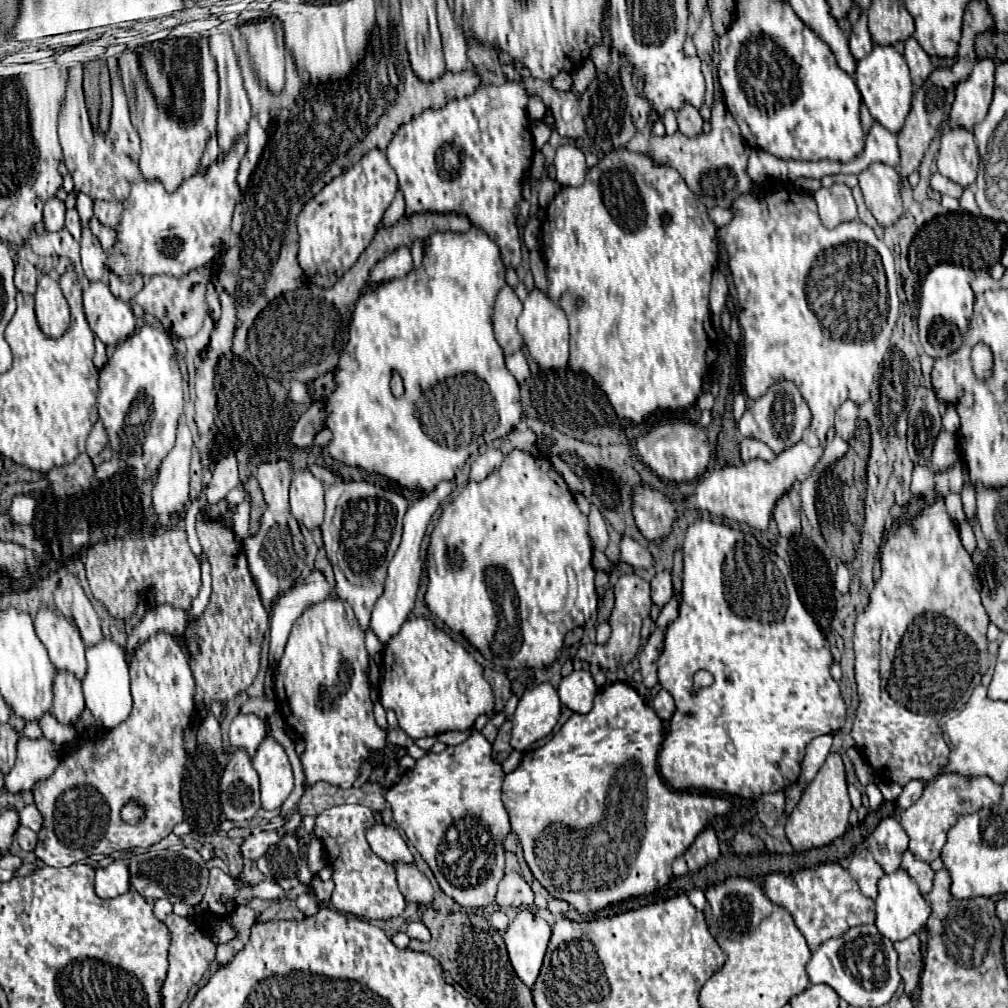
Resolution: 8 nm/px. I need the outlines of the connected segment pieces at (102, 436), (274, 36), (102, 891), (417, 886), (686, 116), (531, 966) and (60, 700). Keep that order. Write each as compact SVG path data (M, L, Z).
M100 420L92 426L90 430L90 436L86 440L86 453L90 458L97 456L102 452L102 448L108 444L108 434L106 434L106 428L104 424L100 424Z
M276 16L248 22L240 28L248 42L248 52L254 60L260 84L272 93L284 88L284 30Z
M122 860L96 870L96 894L100 898L116 898L132 888L128 866Z
M396 864L396 876L400 892L408 902L428 904L432 900L432 884L414 864Z
M684 104L684 108L680 108L676 118L678 118L678 130L684 136L692 138L702 134L702 116L696 108L692 108L692 104Z
M520 908L504 932L508 956L518 978L532 988L550 940L550 924L536 908Z
M56 672L52 690L54 690L52 714L64 724L74 724L84 710L80 680L76 680L72 672Z

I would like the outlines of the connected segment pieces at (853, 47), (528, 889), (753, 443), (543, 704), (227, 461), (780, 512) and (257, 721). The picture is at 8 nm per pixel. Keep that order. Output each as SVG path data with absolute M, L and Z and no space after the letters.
M862 14L860 20L854 24L852 28L852 34L850 34L850 52L856 60L864 58L870 50L874 48L874 42L872 42L872 36L868 32L868 24L866 24L866 16Z
M506 872L504 878L498 884L496 902L500 908L520 908L520 906L532 906L534 892L532 886L522 878L518 872Z
M744 438L740 442L740 454L742 454L742 460L748 462L752 458L762 458L762 460L774 460L776 454L766 446L766 444L760 444L758 440L752 440L752 438Z
M544 682L532 690L526 690L512 718L512 748L522 752L536 740L548 736L556 726L558 716L560 698L552 684Z
M226 456L222 458L216 468L214 468L214 476L210 480L210 486L206 490L206 498L210 504L220 502L228 490L238 486L238 464L234 456Z
M792 486L774 508L774 520L782 536L792 536L800 528L800 494L798 488Z
M238 714L230 724L230 742L234 748L244 748L250 756L254 756L256 748L264 740L268 732L268 724L256 714Z

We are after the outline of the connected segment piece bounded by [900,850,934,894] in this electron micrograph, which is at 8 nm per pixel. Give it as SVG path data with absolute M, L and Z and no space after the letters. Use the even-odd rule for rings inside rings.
M906 850L904 856L902 856L902 864L900 866L918 882L922 894L928 894L930 892L932 882L934 882L934 870L930 868L928 862L916 860L916 856L912 856L912 852Z

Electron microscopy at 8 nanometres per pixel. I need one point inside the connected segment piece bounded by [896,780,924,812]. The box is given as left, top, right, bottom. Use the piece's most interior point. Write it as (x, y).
(912, 791)

